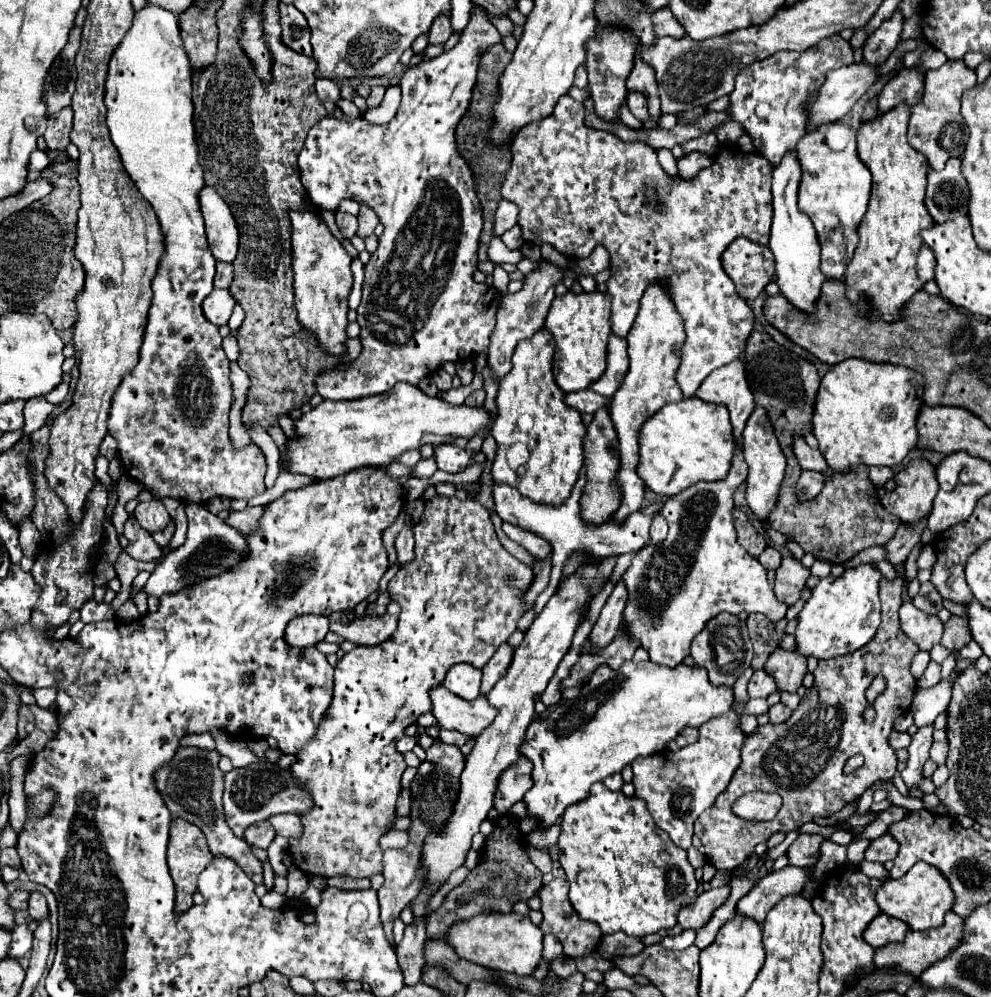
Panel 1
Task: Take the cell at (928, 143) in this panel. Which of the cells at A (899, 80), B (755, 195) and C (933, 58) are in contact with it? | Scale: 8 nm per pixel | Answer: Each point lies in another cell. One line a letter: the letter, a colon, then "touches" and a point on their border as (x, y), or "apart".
A: touches (922, 91)
B: apart
C: touches (936, 68)

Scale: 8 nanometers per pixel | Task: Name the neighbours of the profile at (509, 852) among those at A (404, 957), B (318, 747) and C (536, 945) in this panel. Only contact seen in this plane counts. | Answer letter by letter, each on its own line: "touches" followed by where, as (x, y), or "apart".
A: touches (425, 929)
B: apart
C: touches (475, 916)

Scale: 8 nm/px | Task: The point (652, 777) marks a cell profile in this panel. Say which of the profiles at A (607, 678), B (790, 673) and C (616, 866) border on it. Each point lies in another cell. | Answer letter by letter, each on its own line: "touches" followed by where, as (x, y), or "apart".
A: touches (648, 755)
B: apart
C: touches (657, 824)

